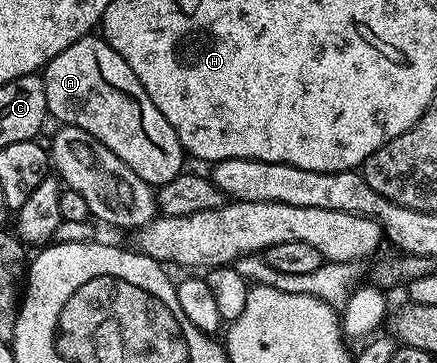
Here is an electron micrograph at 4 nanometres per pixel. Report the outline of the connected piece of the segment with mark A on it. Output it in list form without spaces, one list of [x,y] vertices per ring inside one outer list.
[[[90,34],[79,38],[79,42],[71,42],[67,50],[55,54],[43,69],[43,79],[47,90],[47,106],[49,116],[57,119],[58,125],[79,126],[79,130],[87,130],[111,154],[115,154],[124,164],[131,166],[139,178],[150,186],[160,186],[174,180],[186,167],[187,153],[182,148],[175,130],[171,130],[171,122],[159,114],[155,102],[143,90],[139,78],[135,78],[135,70],[115,54],[115,50],[100,35]]]

